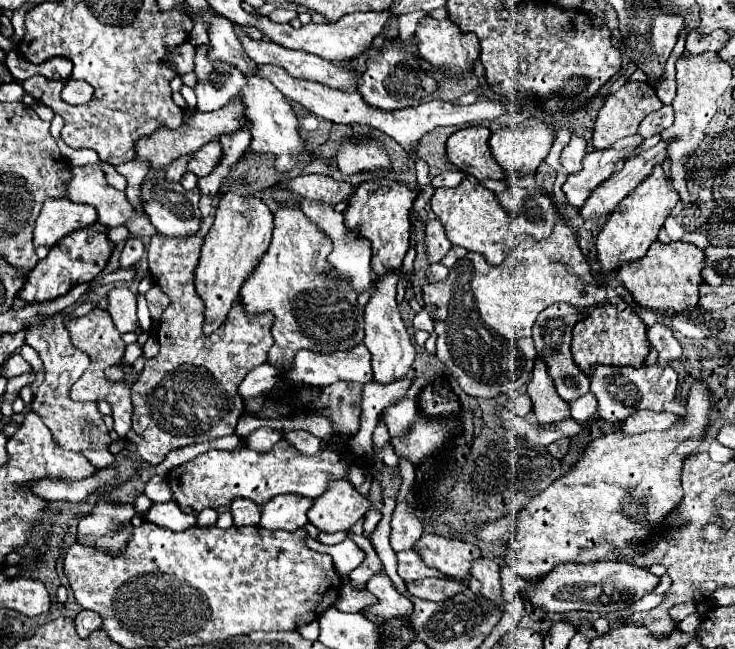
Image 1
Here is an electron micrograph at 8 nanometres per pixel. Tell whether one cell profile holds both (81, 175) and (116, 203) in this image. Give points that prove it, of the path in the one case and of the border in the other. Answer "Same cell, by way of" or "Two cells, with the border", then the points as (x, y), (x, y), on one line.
Same cell, by way of (96, 189)

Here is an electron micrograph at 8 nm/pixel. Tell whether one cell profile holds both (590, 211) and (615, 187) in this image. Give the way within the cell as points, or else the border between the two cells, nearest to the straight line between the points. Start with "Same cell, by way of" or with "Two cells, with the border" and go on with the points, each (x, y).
Same cell, by way of (595, 198)

